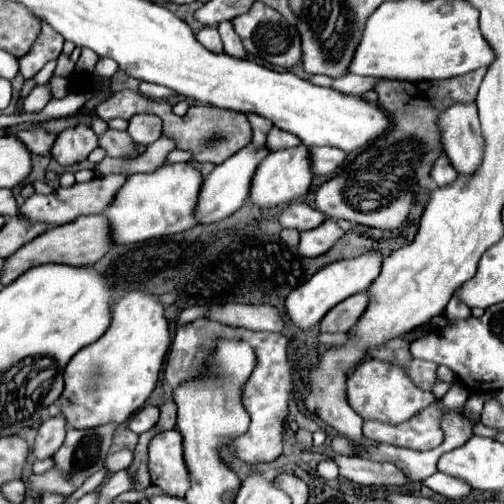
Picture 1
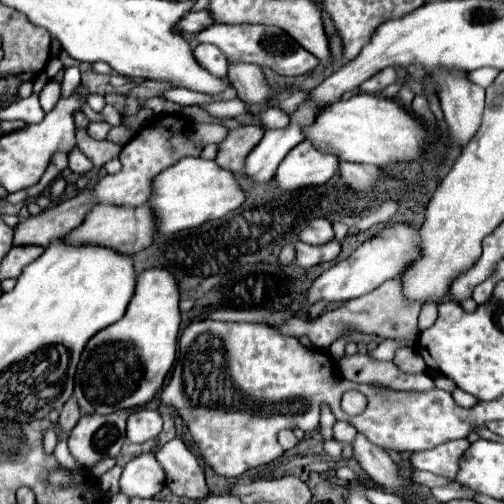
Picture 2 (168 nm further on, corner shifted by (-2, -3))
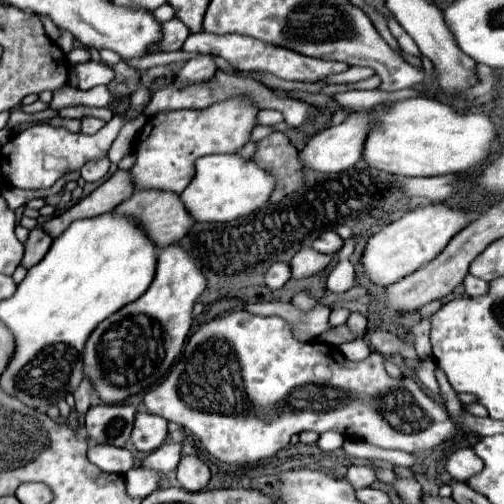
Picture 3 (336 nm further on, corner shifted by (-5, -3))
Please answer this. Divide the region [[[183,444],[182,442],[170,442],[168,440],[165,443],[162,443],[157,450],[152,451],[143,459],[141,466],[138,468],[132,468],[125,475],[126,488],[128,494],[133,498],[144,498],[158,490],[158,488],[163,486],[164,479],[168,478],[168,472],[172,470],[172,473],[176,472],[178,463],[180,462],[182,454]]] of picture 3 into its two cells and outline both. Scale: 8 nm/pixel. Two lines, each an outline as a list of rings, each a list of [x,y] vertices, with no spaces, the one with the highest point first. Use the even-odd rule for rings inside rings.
[[[168,440],[162,443],[157,450],[152,451],[143,459],[142,467],[150,468],[163,474],[164,479],[168,478],[168,472],[176,472],[178,463],[182,454],[182,442],[170,442]]]
[[[142,465],[138,468],[132,468],[125,475],[126,488],[128,494],[133,498],[144,498],[158,490],[163,486],[163,474],[158,471],[153,471],[150,468],[143,468]]]

